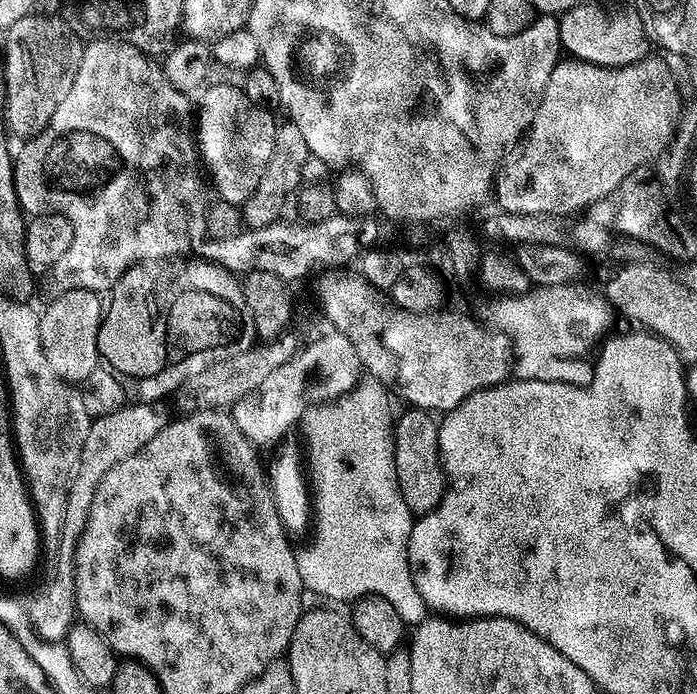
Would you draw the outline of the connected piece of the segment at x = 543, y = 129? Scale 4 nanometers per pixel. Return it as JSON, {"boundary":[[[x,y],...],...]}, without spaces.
{"boundary":[[[648,54],[645,55],[644,59],[636,60],[632,64],[627,64],[626,66],[622,66],[621,68],[600,68],[597,64],[585,64],[583,60],[577,60],[575,58],[564,58],[561,59],[559,64],[554,66],[554,70],[550,74],[550,82],[546,82],[546,86],[544,87],[544,93],[542,94],[542,98],[540,99],[540,105],[538,106],[538,110],[534,114],[534,118],[532,119],[532,126],[528,129],[523,141],[522,147],[519,149],[520,157],[517,158],[516,161],[511,164],[511,162],[505,163],[503,165],[502,171],[497,175],[496,182],[494,185],[494,200],[497,200],[499,207],[503,209],[505,212],[513,212],[514,214],[522,214],[522,215],[562,215],[567,216],[569,214],[576,214],[580,211],[579,208],[584,208],[584,210],[591,209],[592,205],[599,202],[602,198],[606,198],[606,194],[610,194],[621,182],[623,182],[627,176],[631,176],[633,174],[639,173],[641,171],[640,168],[643,164],[651,165],[653,161],[656,160],[657,156],[672,143],[673,139],[673,131],[674,131],[674,117],[678,112],[678,88],[676,92],[676,86],[672,82],[672,73],[673,69],[668,67],[666,62],[659,59],[656,54]]]}

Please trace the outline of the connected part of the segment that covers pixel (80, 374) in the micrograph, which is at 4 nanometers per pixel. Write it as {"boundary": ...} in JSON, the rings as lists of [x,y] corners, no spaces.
{"boundary":[[[86,290],[62,292],[55,298],[57,300],[48,309],[43,309],[40,318],[41,349],[50,370],[54,370],[58,378],[79,385],[97,368],[100,360],[98,330],[102,319],[102,300],[97,293]]]}

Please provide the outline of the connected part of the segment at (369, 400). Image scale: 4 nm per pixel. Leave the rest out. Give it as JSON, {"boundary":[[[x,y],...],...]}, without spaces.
{"boundary":[[[364,378],[348,393],[336,400],[314,405],[305,410],[298,424],[304,435],[303,459],[306,461],[306,480],[310,485],[310,525],[312,541],[305,548],[295,549],[298,574],[305,589],[328,600],[355,602],[363,596],[378,595],[390,602],[406,626],[415,626],[430,616],[408,565],[408,539],[412,533],[414,517],[402,502],[394,470],[392,430],[394,411],[387,388],[371,378]]]}

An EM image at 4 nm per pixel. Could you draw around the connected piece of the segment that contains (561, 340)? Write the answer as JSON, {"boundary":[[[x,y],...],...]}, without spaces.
{"boundary":[[[563,284],[562,286],[546,286],[545,288],[536,286],[536,287],[533,287],[531,290],[525,290],[525,291],[519,293],[519,294],[504,294],[504,295],[501,295],[499,297],[501,300],[492,300],[492,301],[489,302],[488,305],[485,306],[485,308],[484,308],[484,320],[485,320],[486,323],[489,324],[489,325],[485,324],[485,325],[487,325],[487,327],[489,329],[495,330],[497,333],[499,333],[499,335],[501,335],[501,336],[503,336],[507,339],[509,345],[510,345],[511,355],[514,357],[514,372],[515,372],[515,375],[517,377],[519,377],[519,379],[521,379],[521,380],[532,380],[532,379],[535,379],[536,377],[539,377],[541,375],[540,360],[548,360],[548,359],[551,358],[551,356],[584,356],[584,355],[586,355],[587,352],[590,351],[591,348],[595,346],[596,340],[602,339],[603,336],[607,334],[608,327],[610,327],[611,324],[612,324],[612,316],[614,317],[614,309],[613,309],[612,305],[608,303],[607,299],[605,299],[605,297],[603,295],[595,296],[594,293],[587,292],[586,289],[580,288],[580,287],[584,287],[584,286],[577,286],[576,284]]]}

